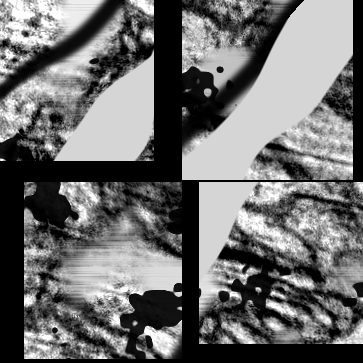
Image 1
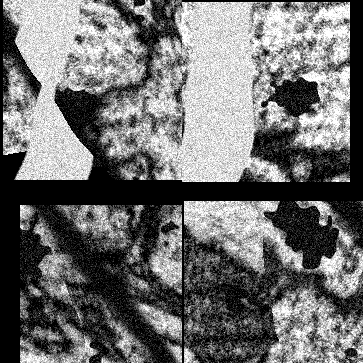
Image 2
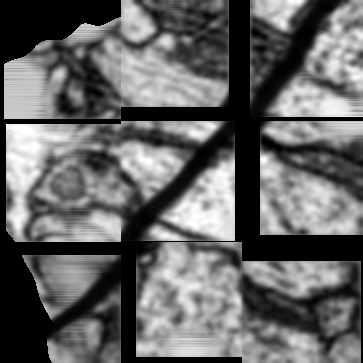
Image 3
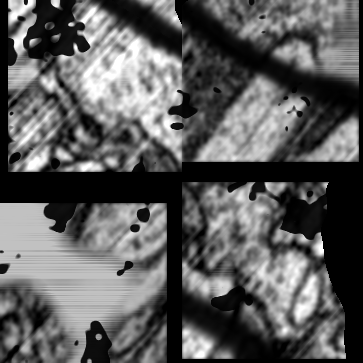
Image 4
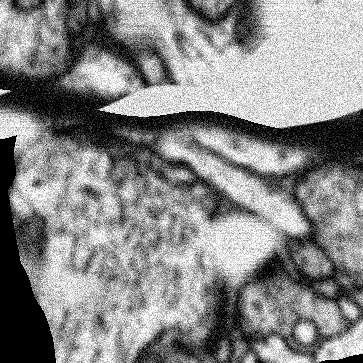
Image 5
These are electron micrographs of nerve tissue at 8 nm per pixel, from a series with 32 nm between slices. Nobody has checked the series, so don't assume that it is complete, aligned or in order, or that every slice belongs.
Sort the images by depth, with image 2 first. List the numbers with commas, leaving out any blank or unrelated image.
2, 5, 4, 1, 3

